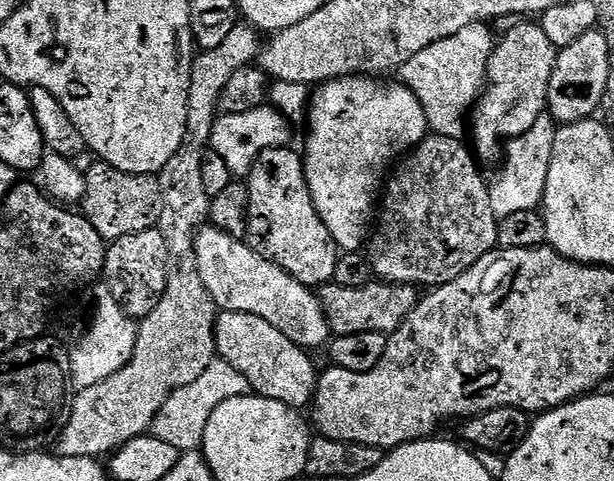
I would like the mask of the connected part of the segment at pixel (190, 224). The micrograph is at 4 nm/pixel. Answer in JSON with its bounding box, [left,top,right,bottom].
[57,25,260,459]

